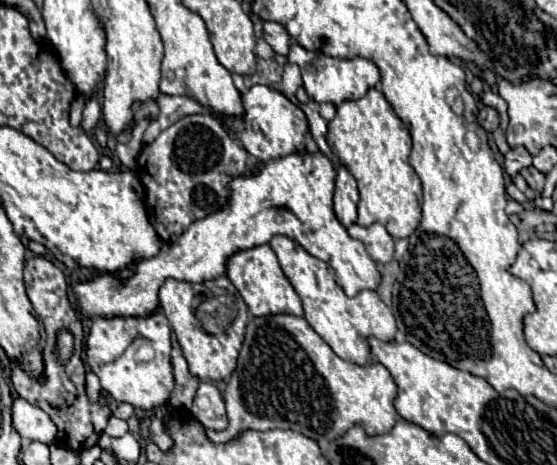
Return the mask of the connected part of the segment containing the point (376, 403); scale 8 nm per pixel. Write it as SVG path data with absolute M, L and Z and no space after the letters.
M278 313L268 317L252 317L246 325L244 343L238 355L238 365L228 379L224 401L228 411L228 429L217 432L204 428L206 435L214 443L226 443L242 431L270 431L270 429L292 429L314 441L326 439L332 441L344 435L346 429L360 423L366 427L368 435L386 433L394 427L398 413L392 405L396 397L394 379L384 365L372 361L368 365L356 365L352 361L340 359L330 345L308 325L304 317L296 317L290 313Z

